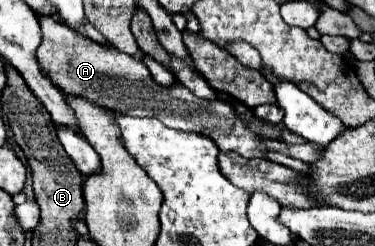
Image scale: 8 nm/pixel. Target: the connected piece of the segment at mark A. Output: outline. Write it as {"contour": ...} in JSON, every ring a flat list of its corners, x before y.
{"contour":[[41,16,39,22,43,42,37,48,37,60,45,76,61,92,79,94,117,114,153,116,169,128,209,136,221,152,237,152,243,158,265,158,265,154,269,152,269,148,265,146,267,136,253,132,249,128,249,122,239,118,239,114,233,110,231,102,221,98,213,102,197,98,189,88,181,86,181,82,175,82,173,86,161,86,151,78,147,66,135,56,117,52,117,48,113,46,107,46,105,54,103,44,97,44,91,38,69,30,69,26,57,22,51,16]]}

